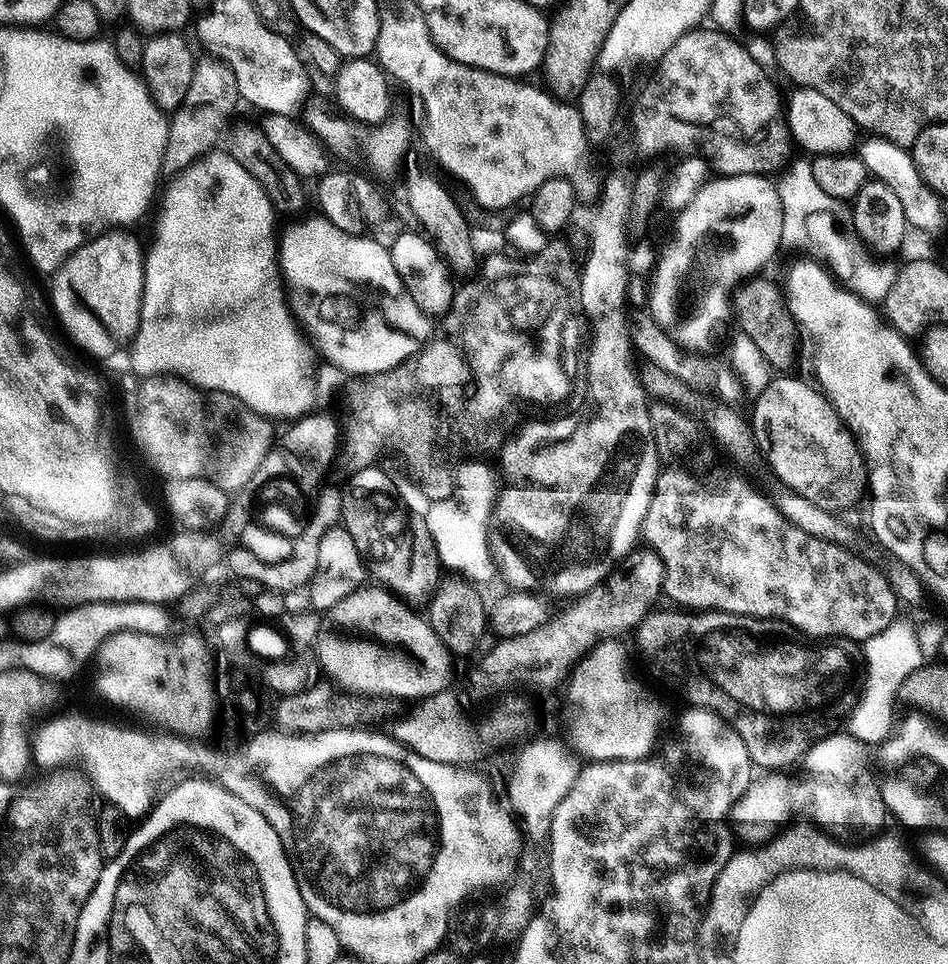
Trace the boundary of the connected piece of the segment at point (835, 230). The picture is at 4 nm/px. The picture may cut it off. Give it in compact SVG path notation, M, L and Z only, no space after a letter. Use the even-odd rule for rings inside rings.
M793 159L778 176L776 189L782 202L783 243L792 248L809 248L812 251L809 253L819 257L848 291L869 302L883 302L896 281L897 265L888 261L891 259L873 255L852 225L851 207L845 201L826 194L826 190L818 186L811 159L804 159Z

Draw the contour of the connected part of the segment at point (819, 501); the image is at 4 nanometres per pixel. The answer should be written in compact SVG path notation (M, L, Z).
M780 374L773 378L755 397L756 406L750 415L750 427L755 447L760 447L766 463L772 467L779 483L791 492L798 493L806 502L822 506L828 512L840 514L845 508L855 508L860 499L865 499L868 483L868 469L864 467L864 456L855 436L840 421L840 415L832 408L832 403L811 383L795 380L792 376Z

